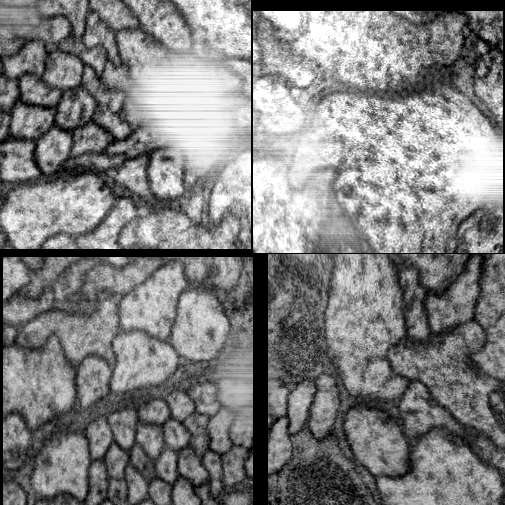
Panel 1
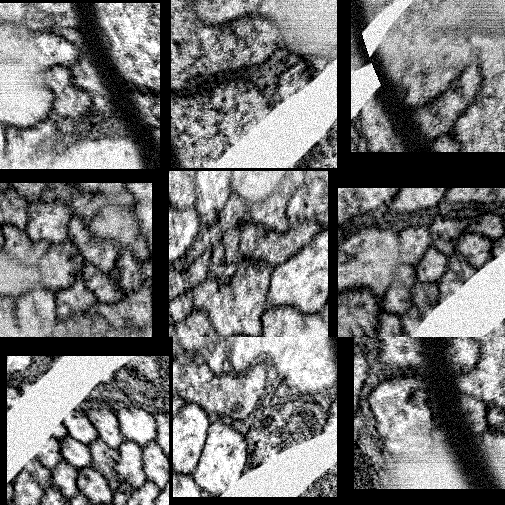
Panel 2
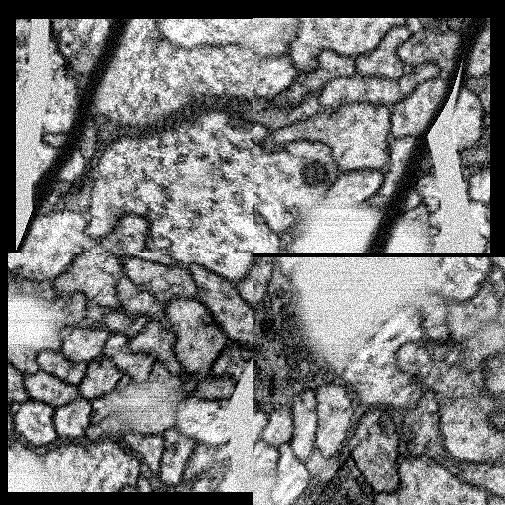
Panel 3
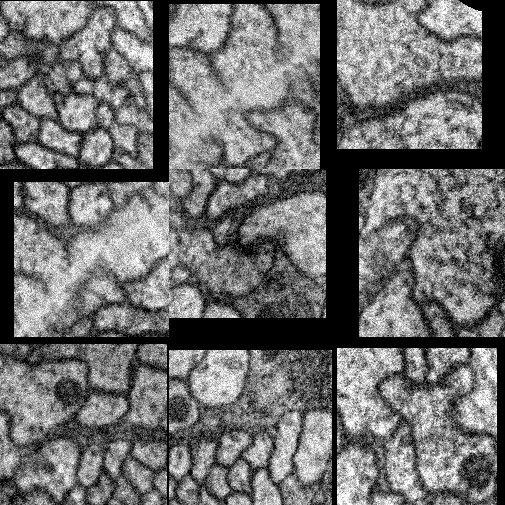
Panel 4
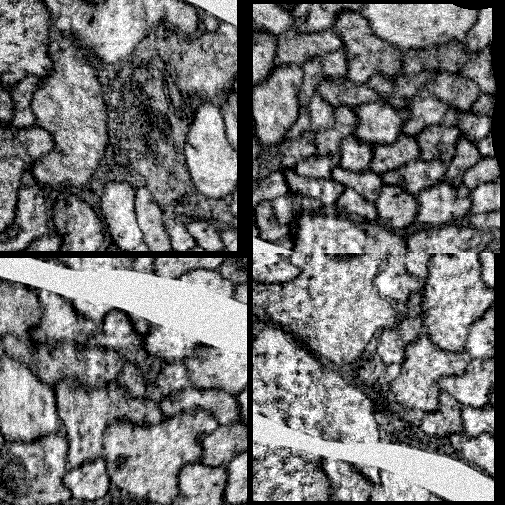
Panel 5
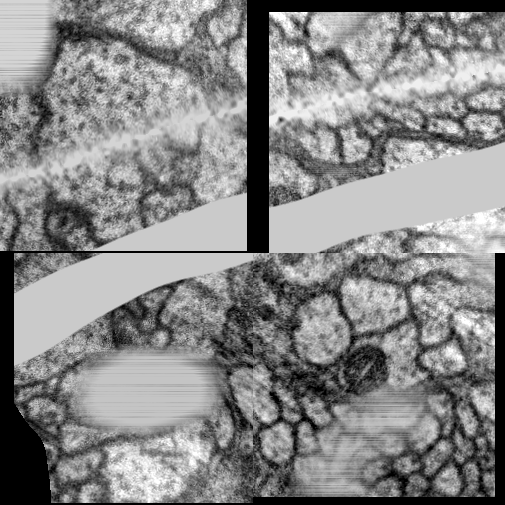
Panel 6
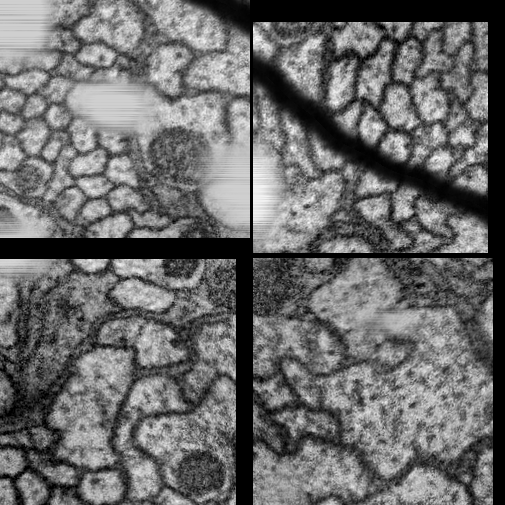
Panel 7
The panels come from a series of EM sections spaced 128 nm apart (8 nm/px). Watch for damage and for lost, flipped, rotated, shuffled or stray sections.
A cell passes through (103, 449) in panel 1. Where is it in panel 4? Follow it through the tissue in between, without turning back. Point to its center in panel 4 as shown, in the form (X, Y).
(91, 463)

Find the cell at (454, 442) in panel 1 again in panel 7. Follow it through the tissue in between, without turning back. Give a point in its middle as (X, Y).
(84, 412)

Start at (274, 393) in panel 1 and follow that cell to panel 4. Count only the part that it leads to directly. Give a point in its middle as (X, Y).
(259, 455)

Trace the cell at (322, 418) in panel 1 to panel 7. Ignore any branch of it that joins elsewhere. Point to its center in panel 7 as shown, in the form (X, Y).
(128, 294)

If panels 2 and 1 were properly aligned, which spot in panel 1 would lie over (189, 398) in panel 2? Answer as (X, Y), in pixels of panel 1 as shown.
(167, 240)

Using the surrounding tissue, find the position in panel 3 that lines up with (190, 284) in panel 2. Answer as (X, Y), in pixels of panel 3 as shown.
(294, 128)

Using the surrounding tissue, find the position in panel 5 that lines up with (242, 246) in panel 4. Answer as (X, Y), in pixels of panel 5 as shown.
(192, 44)

